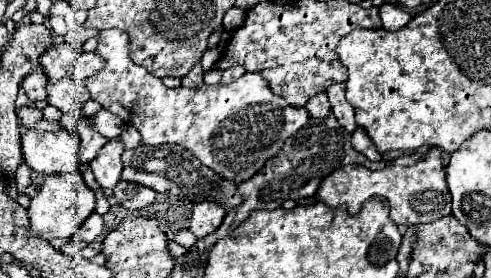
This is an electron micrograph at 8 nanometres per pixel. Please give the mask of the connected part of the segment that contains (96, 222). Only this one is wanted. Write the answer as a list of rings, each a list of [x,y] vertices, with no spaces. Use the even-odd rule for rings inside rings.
[[[92,214],[80,228],[78,228],[78,234],[82,236],[84,242],[92,242],[98,238],[98,234],[104,230],[104,222],[102,222],[102,216],[100,214]]]

